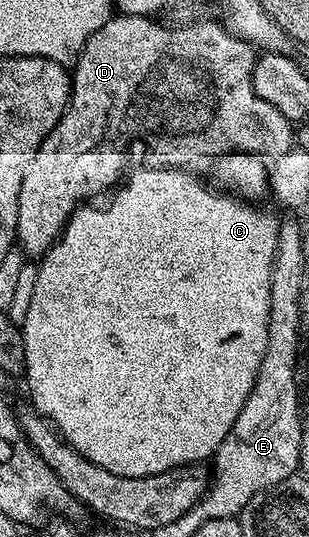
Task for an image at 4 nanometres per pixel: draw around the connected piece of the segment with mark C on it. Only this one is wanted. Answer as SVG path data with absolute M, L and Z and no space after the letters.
M186 167L176 169L139 169L131 168L125 174L124 180L109 194L110 202L107 205L94 205L98 203L86 203L74 210L72 216L66 220L66 226L62 229L62 236L55 241L53 247L48 250L41 258L38 265L38 278L36 279L36 291L32 291L32 303L28 307L26 322L20 327L22 338L24 339L24 351L26 352L26 372L24 382L30 388L30 401L35 410L41 413L43 417L50 420L50 424L62 434L63 439L67 441L72 448L80 451L92 463L104 467L104 471L112 471L112 475L121 477L147 477L153 473L163 473L169 469L174 469L178 465L193 465L202 463L213 458L217 453L220 443L228 435L228 431L236 423L244 403L254 386L256 375L260 371L260 363L264 351L268 347L268 311L270 310L270 292L272 291L272 267L274 266L274 256L278 246L278 227L279 218L274 218L266 209L258 209L257 204L241 200L225 191L215 191L209 184L205 185L200 178Z

